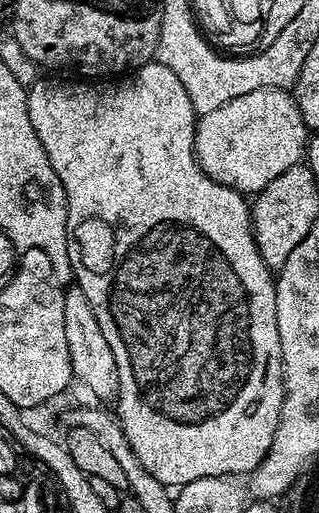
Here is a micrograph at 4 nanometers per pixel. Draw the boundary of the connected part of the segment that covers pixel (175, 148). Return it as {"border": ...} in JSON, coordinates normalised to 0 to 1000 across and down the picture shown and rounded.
{"border":[[[473,123],[442,127],[436,135],[417,136],[404,146],[373,148],[367,154],[332,154],[317,162],[285,162],[270,154],[219,154],[232,158],[144,158],[125,154],[82,183],[82,207],[88,209],[88,232],[100,232],[100,248],[150,302],[150,318],[163,318],[163,333],[188,349],[188,357],[207,374],[207,472],[213,474],[213,505],[229,538],[245,538],[241,561],[276,575],[276,591],[288,591],[288,606],[301,606],[301,622],[313,628],[313,645],[326,645],[326,661],[339,661],[339,676],[351,676],[351,692],[364,700],[364,723],[370,725],[370,772],[364,776],[364,815],[370,830],[379,832],[426,895],[505,945],[524,949],[567,949],[602,942],[614,934],[643,930],[718,930],[724,926],[777,926],[796,916],[853,871],[853,856],[865,848],[865,832],[878,817],[878,793],[884,791],[884,686],[878,684],[878,645],[865,645],[865,567],[859,552],[862,534],[834,519],[815,489],[803,481],[796,464],[796,441],[784,437],[787,402],[774,386],[740,368],[718,368],[690,357],[677,357],[621,322],[621,308],[608,304],[608,246],[614,222],[602,209],[602,193],[589,193],[589,177],[577,177],[577,162],[552,154],[527,131]]]}

